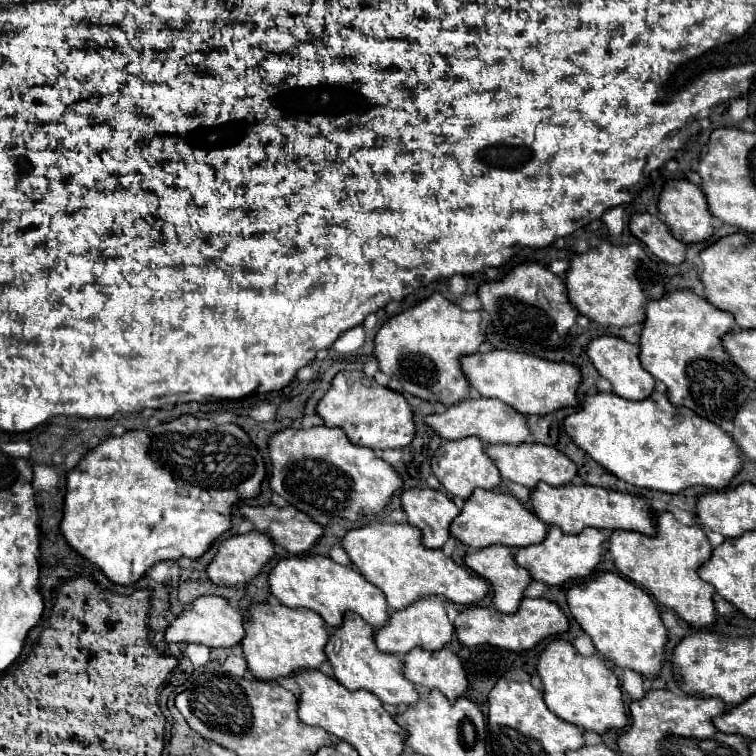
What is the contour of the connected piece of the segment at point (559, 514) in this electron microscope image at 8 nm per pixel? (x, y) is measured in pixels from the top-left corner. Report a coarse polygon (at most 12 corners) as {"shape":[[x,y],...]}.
{"shape":[[538,483],[530,505],[564,533],[654,535],[642,499],[594,485]]}

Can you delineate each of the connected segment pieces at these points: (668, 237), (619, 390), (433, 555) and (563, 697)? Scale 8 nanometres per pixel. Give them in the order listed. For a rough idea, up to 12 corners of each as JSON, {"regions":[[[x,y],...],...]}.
{"regions":[[[634,213],[628,227],[658,259],[684,261],[686,245],[658,215]],[[614,335],[588,343],[596,371],[624,399],[646,399],[654,379],[638,345]],[[408,523],[346,531],[358,571],[404,609],[426,595],[470,605],[484,579]],[[552,639],[536,671],[560,719],[594,733],[628,723],[598,653]]]}

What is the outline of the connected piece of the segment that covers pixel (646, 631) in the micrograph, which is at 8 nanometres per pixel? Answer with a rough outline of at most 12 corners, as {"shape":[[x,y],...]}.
{"shape":[[600,571],[572,585],[572,617],[602,657],[648,677],[666,627],[644,589]]}

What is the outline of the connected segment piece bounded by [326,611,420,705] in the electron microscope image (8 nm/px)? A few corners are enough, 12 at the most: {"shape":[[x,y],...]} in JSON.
{"shape":[[348,611],[326,657],[348,689],[412,705],[402,657],[378,651],[374,627]]}

